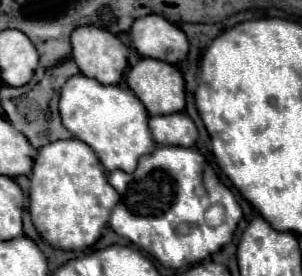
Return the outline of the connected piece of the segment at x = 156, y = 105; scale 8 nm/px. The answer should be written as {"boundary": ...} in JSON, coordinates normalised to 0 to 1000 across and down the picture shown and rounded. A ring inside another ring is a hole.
{"boundary":[[[470,210],[450,239],[437,239],[417,297],[483,384],[497,420],[609,399],[609,283],[596,254],[556,225]]]}

